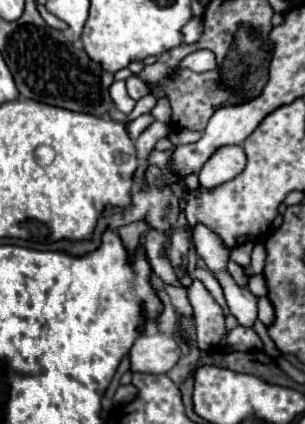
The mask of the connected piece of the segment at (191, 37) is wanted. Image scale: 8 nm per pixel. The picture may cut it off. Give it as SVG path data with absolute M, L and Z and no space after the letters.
M193 18L185 28L183 28L183 42L185 44L195 44L203 34L203 22L201 18Z

